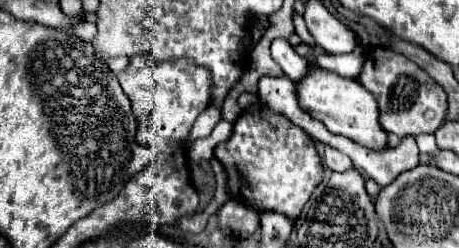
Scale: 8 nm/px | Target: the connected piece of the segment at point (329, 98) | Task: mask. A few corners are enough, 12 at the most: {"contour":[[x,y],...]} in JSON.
{"contour":[[318,65],[296,83],[300,107],[332,133],[386,147],[376,101]]}

